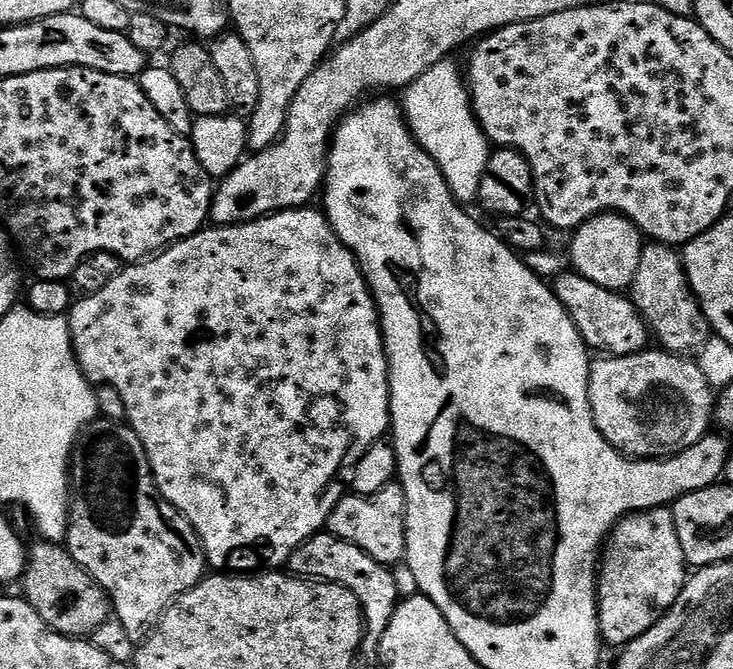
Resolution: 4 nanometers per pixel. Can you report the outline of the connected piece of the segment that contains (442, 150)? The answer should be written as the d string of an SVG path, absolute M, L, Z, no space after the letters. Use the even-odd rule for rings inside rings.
M451 59L438 62L430 66L426 74L422 74L413 84L409 84L403 93L402 107L404 118L408 122L408 128L412 136L434 158L434 162L442 170L454 198L461 205L468 206L468 203L475 201L480 195L482 178L488 173L488 157L490 155L490 141L480 128L476 116L472 113L472 97L470 95L469 85L462 75L462 68L452 64Z

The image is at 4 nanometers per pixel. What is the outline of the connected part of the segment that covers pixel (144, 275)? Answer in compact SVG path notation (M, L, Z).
M305 206L302 208L288 208L285 212L273 212L270 216L263 216L257 220L251 220L245 224L226 224L223 226L208 226L185 240L177 240L175 244L164 249L163 252L146 260L129 263L121 267L118 278L108 283L98 294L81 296L73 303L66 319L70 326L72 335L72 349L76 355L76 361L80 364L82 374L87 378L88 383L93 386L107 386L118 390L122 394L122 402L126 402L126 424L133 428L146 450L146 458L152 467L152 473L156 479L156 485L160 493L188 519L190 526L198 534L198 538L204 547L204 559L207 567L212 570L224 570L232 560L235 552L256 552L256 556L262 563L268 564L269 569L280 570L287 565L288 559L314 535L325 531L330 514L334 506L346 495L346 465L356 464L374 446L374 442L385 439L389 435L392 415L390 414L390 382L388 381L388 355L384 349L384 335L380 329L380 311L376 309L376 300L364 280L356 255L346 247L338 238L338 234L330 226L328 217L316 206Z

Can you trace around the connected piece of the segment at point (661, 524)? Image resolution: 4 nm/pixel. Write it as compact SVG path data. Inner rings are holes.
M671 507L629 512L613 526L598 560L596 605L600 638L605 645L634 642L664 617L682 594L690 565L682 554Z

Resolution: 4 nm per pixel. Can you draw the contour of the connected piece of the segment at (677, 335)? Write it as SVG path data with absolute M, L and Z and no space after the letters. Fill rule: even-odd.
M645 243L642 262L630 289L630 299L648 321L648 331L661 349L677 354L696 354L708 341L710 329L706 314L688 284L684 257L671 244Z

